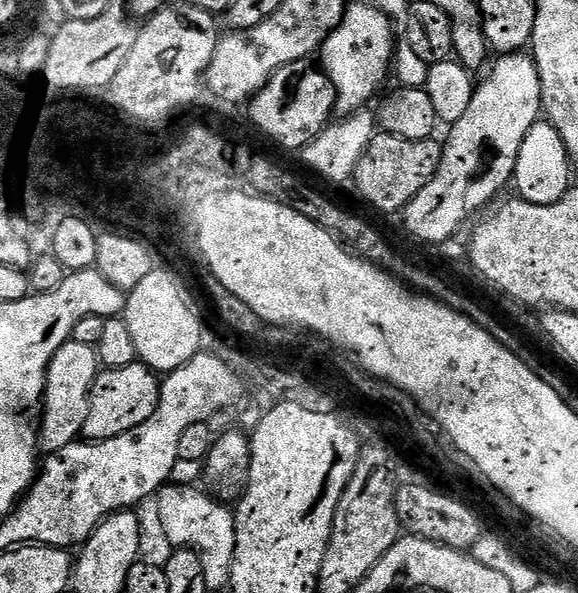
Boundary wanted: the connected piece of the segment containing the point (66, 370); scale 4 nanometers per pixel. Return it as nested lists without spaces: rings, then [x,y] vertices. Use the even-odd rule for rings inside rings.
[[[72,338],[51,358],[49,373],[45,379],[45,395],[41,409],[39,425],[39,448],[48,454],[55,450],[63,450],[63,446],[72,444],[85,431],[89,395],[99,371],[97,349],[83,346],[83,342],[75,342]]]

